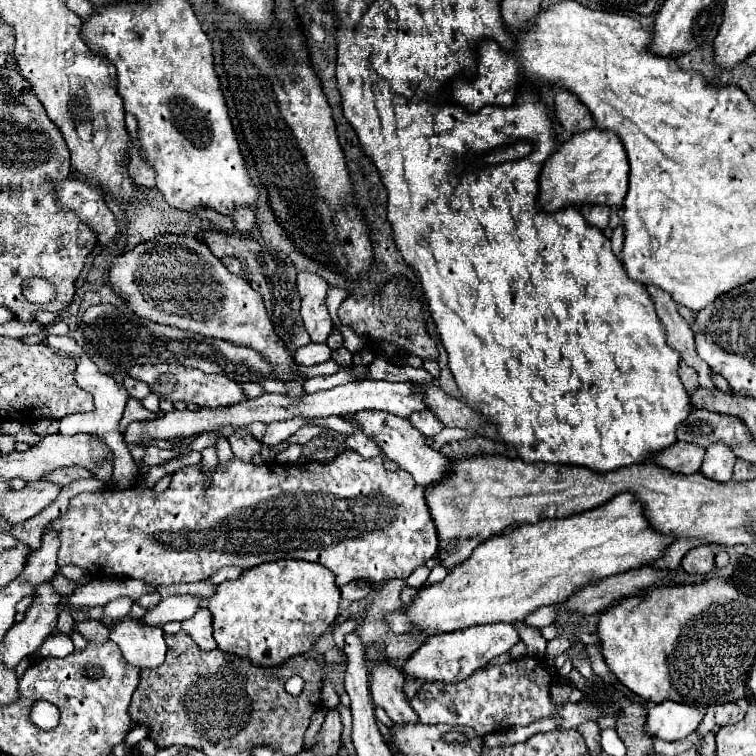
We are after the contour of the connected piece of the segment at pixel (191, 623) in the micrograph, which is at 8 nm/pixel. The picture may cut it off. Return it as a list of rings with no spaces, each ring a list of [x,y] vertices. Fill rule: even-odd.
[[[206,607],[198,609],[194,617],[182,621],[182,629],[196,641],[202,651],[216,649],[216,641],[212,637],[212,617]]]

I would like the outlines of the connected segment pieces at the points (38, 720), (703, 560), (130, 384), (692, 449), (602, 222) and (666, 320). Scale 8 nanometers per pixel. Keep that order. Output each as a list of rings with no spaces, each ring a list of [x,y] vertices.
[[[36,701],[32,707],[30,707],[30,721],[40,727],[40,729],[54,729],[58,725],[58,719],[60,719],[60,711],[56,705],[52,703],[46,703],[46,701]]]
[[[708,545],[690,549],[682,559],[682,567],[690,575],[708,575],[714,569],[714,553]]]
[[[130,375],[124,377],[124,387],[130,393],[130,397],[134,397],[134,399],[142,399],[142,397],[146,397],[150,393],[150,387],[146,383],[142,383],[138,379],[132,379]]]
[[[678,441],[670,449],[666,449],[666,453],[658,453],[658,457],[654,457],[654,461],[670,471],[690,475],[690,473],[700,471],[704,453],[706,453],[706,447]]]
[[[586,205],[582,207],[582,215],[586,219],[588,225],[594,225],[598,229],[606,229],[608,227],[608,217],[610,217],[610,209],[602,209],[602,205]]]
[[[646,287],[646,289],[652,293],[652,297],[656,301],[656,313],[660,317],[660,323],[662,323],[664,331],[666,331],[668,345],[672,349],[676,349],[682,355],[684,363],[698,373],[700,387],[702,389],[708,389],[710,393],[714,393],[716,391],[716,385],[712,381],[712,371],[696,355],[696,349],[694,349],[694,333],[692,333],[690,325],[680,317],[674,299],[668,297],[662,289],[656,289],[656,287]]]

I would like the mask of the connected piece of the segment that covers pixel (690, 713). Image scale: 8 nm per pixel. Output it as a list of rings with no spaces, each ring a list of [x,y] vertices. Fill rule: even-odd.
[[[666,701],[648,709],[644,731],[650,737],[658,737],[662,741],[680,741],[696,731],[704,717],[704,711]]]

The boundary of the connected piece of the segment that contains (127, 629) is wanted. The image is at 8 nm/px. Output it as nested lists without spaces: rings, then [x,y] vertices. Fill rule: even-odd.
[[[126,617],[110,631],[110,639],[120,647],[124,661],[132,667],[156,669],[164,661],[166,643],[160,627],[138,625],[138,619]]]

